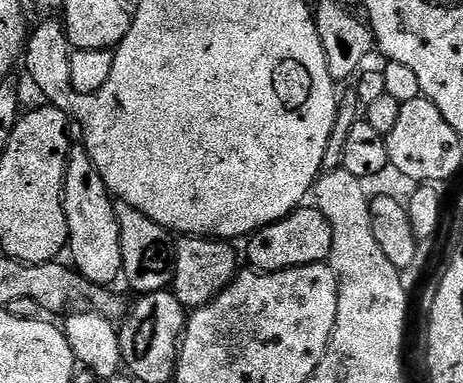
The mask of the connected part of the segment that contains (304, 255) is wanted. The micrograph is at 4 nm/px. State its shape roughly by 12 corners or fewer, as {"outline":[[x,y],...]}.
{"outline":[[298,207],[248,238],[249,262],[278,273],[329,261],[331,223]]}

